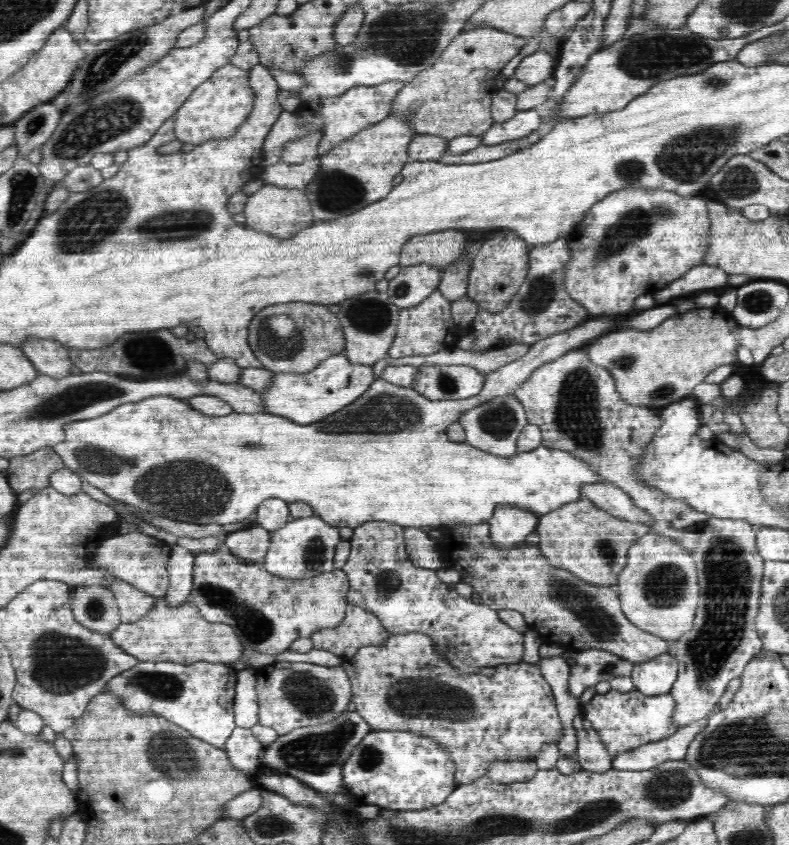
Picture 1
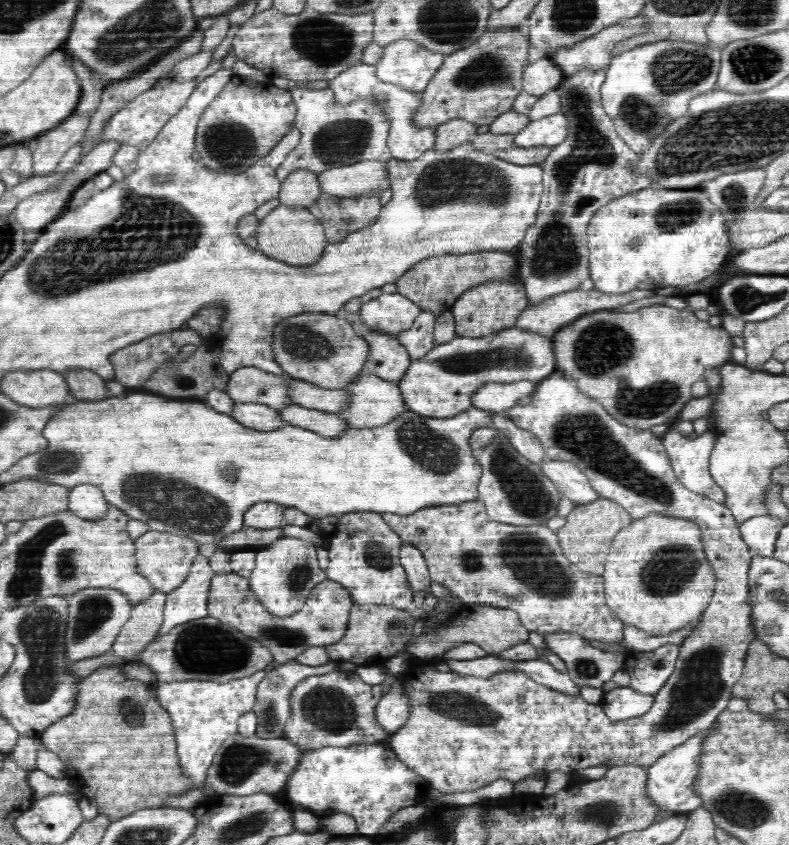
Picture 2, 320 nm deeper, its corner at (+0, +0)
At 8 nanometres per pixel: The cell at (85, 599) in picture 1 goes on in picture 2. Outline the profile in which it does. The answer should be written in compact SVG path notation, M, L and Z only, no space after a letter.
M87 588L67 597L69 604L66 638L68 660L75 662L104 654L130 620L133 603L116 589Z

